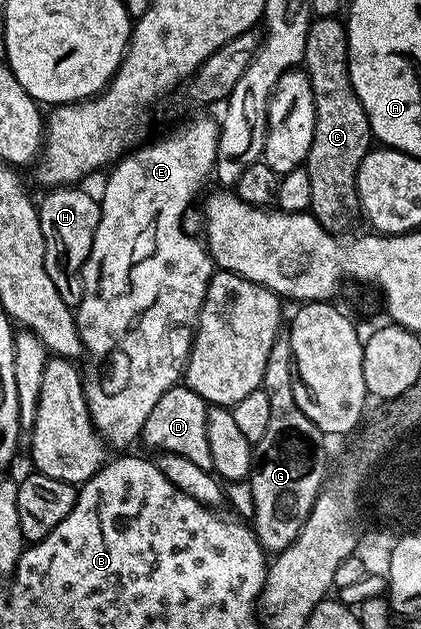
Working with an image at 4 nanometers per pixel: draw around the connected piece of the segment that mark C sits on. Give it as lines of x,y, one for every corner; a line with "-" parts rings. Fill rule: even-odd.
313,19
310,30
308,31
308,41
306,42
306,50
304,51
302,68
303,71
308,73
308,81
310,82
310,86
314,90
314,114
316,115
316,121
314,122
314,142
310,146
310,150
308,151
308,159
306,161
306,167
308,173
310,174
310,202
312,203
310,211
313,218
315,218
315,220
317,220
323,228
328,229
328,231
330,232
340,234
343,233
343,228
348,228
352,223
355,222
356,216
358,220
358,217
361,215
360,199
358,198
358,194
356,193
356,171
358,170
358,166
362,162
362,158
365,154
367,154
368,151
370,151
374,144
372,127
370,126
370,122
368,121
368,115
366,114
366,110
362,106
362,102
358,98
358,94
354,90
354,86
350,82
350,74
348,73
348,30
343,19

